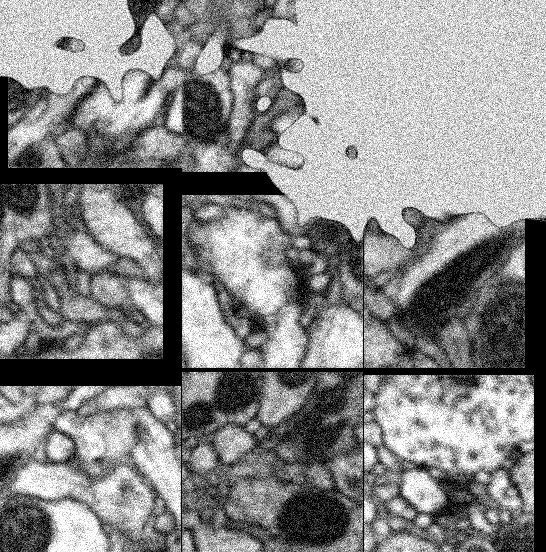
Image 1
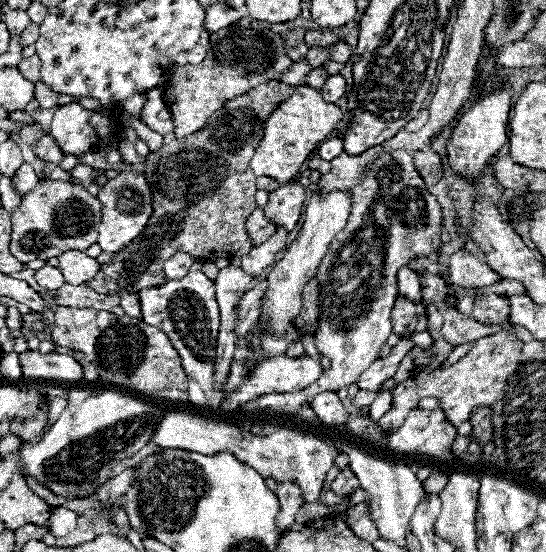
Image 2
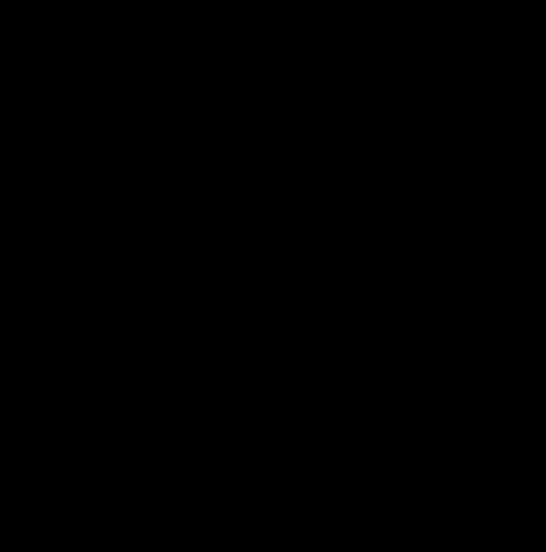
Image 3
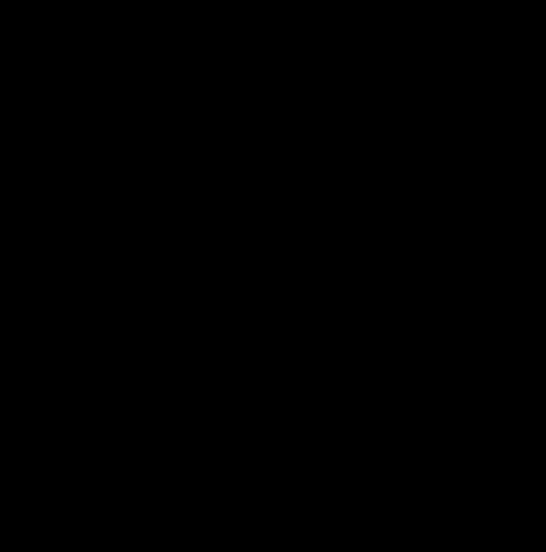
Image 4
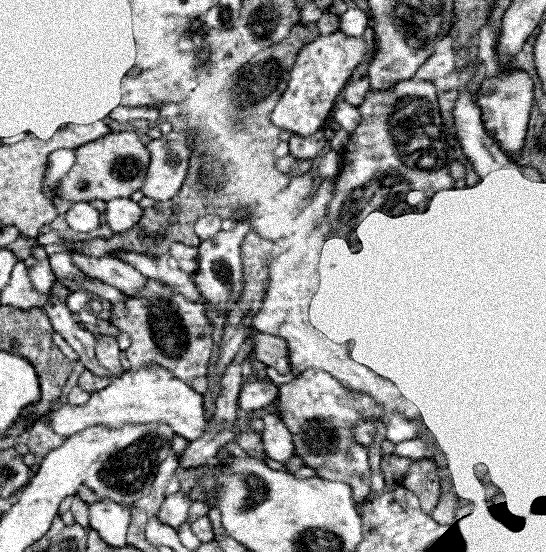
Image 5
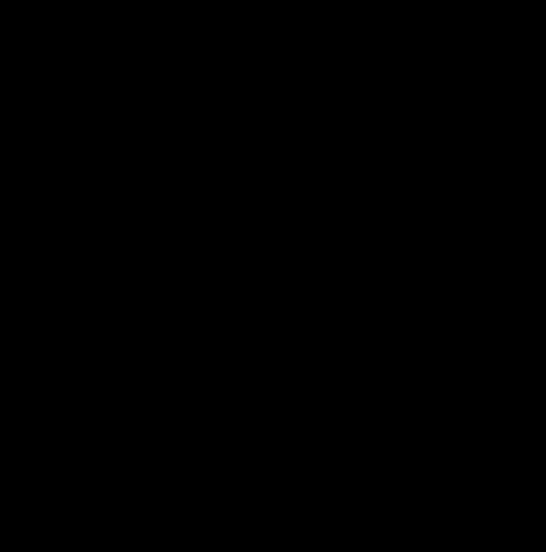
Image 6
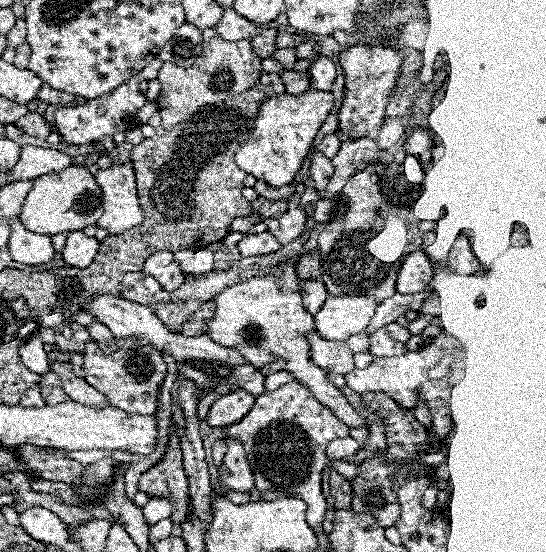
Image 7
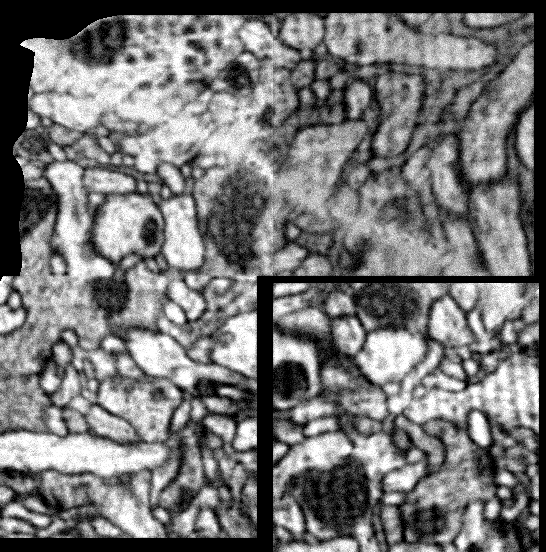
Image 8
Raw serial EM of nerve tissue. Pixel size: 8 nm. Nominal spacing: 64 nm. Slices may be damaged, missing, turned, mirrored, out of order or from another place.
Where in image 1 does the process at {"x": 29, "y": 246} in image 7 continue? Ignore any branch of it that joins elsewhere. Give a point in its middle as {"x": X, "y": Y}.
{"x": 203, "y": 460}

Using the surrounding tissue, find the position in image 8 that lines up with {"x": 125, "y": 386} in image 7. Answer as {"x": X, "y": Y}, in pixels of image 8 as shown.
{"x": 144, "y": 413}

